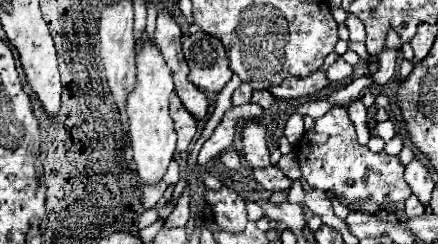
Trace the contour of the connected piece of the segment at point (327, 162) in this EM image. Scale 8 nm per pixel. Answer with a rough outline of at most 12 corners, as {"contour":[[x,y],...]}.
{"contour":[[332,106],[294,146],[302,178],[342,204],[398,204],[398,156],[356,138]]}

